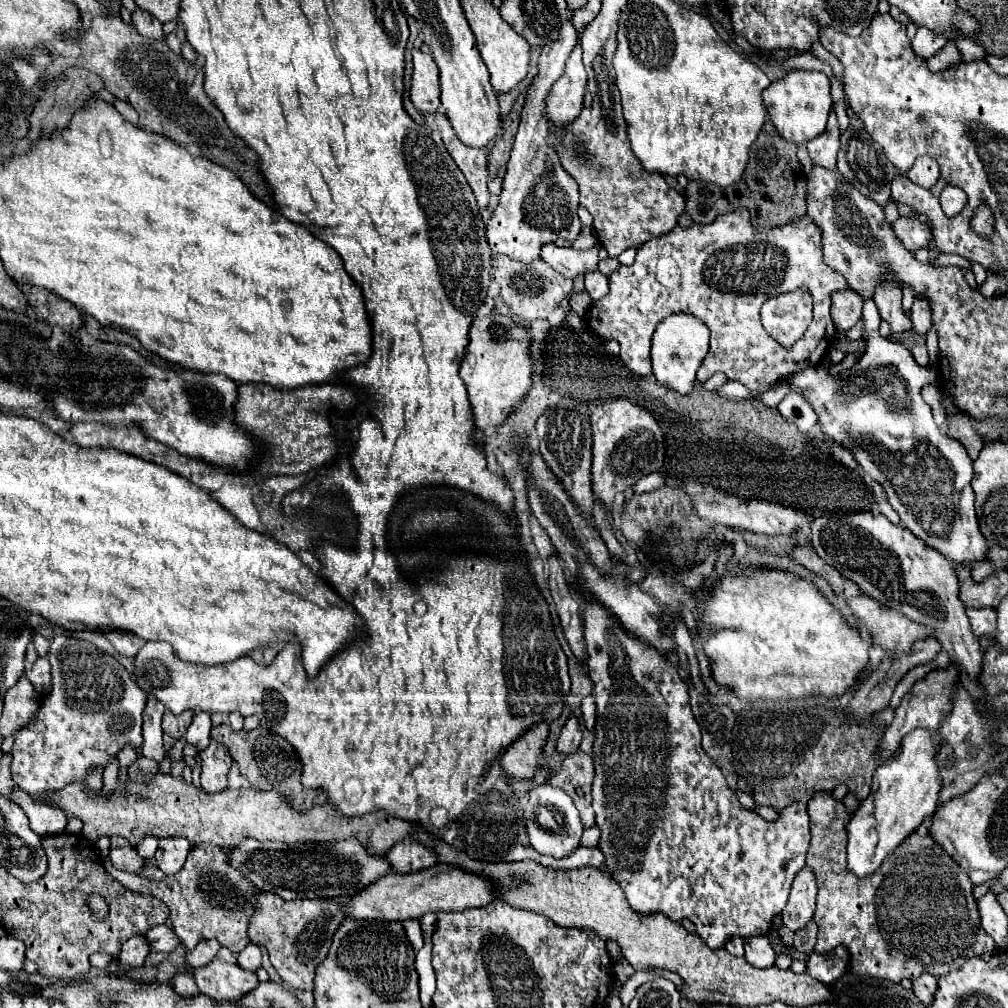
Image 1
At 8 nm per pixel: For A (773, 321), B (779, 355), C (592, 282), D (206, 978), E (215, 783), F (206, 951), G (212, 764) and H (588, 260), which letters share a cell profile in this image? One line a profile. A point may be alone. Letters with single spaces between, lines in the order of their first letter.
A
B
C
D
E G
F
H

